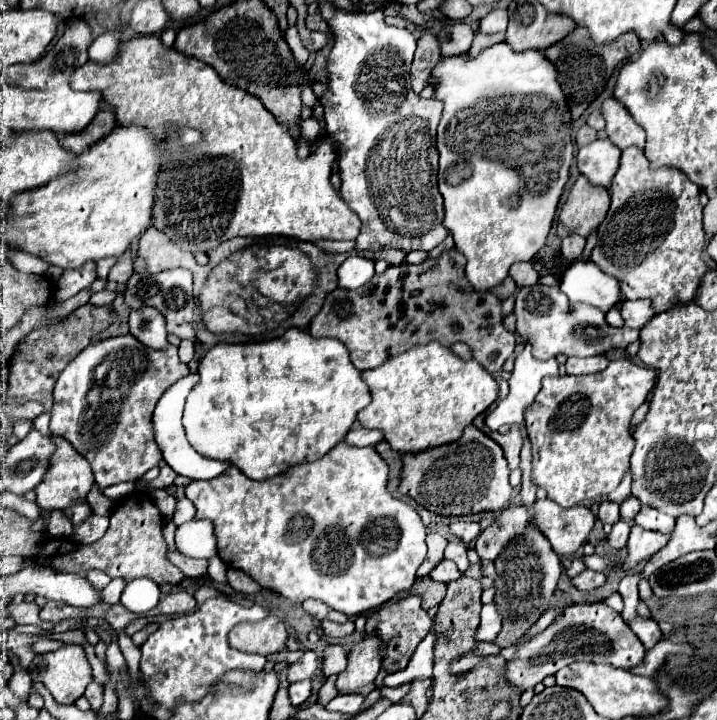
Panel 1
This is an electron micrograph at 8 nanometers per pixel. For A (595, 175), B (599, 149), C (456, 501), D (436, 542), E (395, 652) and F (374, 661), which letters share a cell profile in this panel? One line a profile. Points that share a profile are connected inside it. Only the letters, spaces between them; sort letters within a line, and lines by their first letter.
A B
C
D
E
F

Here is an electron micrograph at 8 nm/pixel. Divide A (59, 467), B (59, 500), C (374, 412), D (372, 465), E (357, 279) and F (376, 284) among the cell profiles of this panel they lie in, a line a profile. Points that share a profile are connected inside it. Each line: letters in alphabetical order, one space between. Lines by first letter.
A B
C
D
E
F

